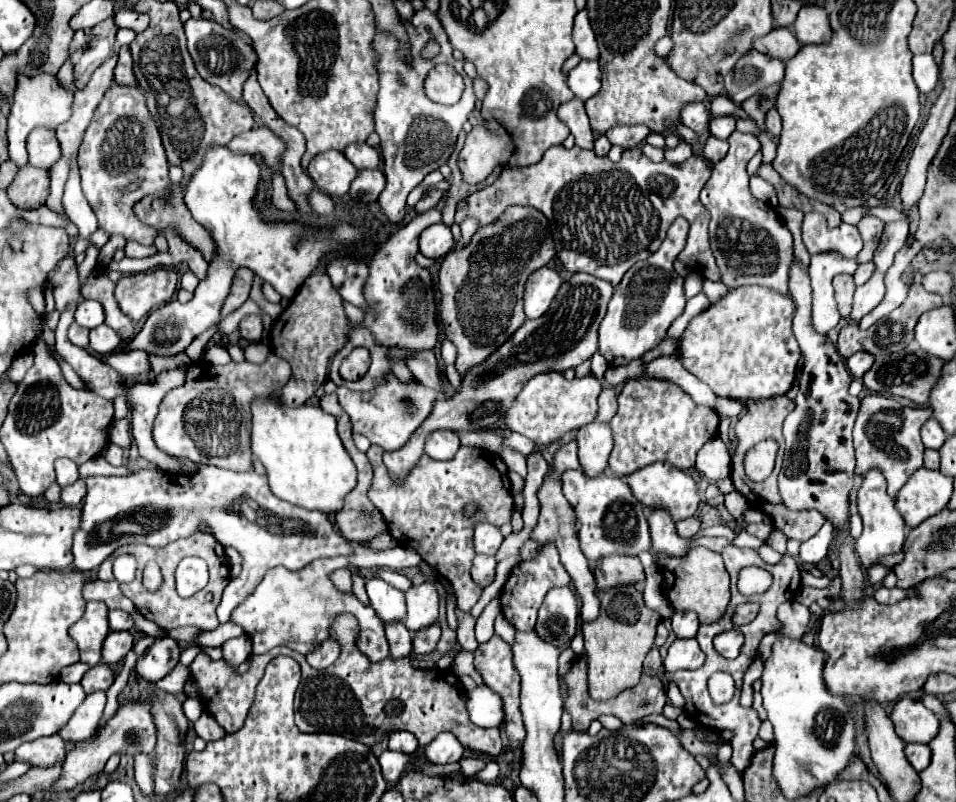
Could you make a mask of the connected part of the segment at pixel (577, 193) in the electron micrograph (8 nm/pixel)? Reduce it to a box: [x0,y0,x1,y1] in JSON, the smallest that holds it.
[455,145,721,285]

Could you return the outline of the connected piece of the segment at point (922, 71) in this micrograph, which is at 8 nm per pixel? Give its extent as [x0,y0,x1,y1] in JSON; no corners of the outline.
[913,53,939,95]

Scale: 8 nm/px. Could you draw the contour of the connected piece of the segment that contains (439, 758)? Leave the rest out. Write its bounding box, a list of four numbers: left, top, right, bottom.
[423,733,465,765]

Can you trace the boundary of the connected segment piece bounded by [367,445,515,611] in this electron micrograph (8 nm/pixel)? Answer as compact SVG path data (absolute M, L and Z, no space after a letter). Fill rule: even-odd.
M371 445L367 457L375 473L367 497L381 511L389 533L397 539L401 547L413 547L431 569L435 569L453 585L461 611L471 611L471 607L481 597L481 587L477 587L477 583L473 583L469 575L475 557L475 519L479 523L491 523L495 527L501 527L511 521L511 513L515 507L509 493L507 465L503 463L503 459L497 453L477 447L461 447L451 461L437 461L423 455L417 467L409 473L407 483L401 487L393 487L393 483L389 483L389 473L383 465L381 447ZM471 503L477 503L477 517L467 517L463 513L465 507Z

